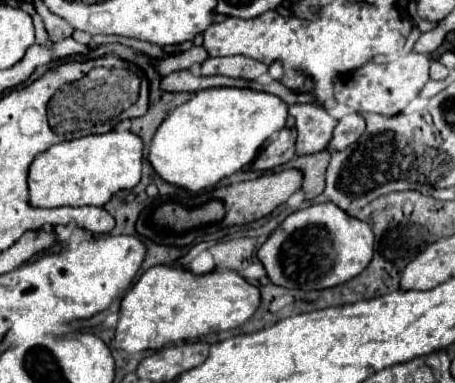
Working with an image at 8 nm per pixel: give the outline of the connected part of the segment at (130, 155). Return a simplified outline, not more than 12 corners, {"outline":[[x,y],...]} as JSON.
{"outline":[[143,140],[59,142],[29,168],[37,208],[105,206],[141,180]]}

